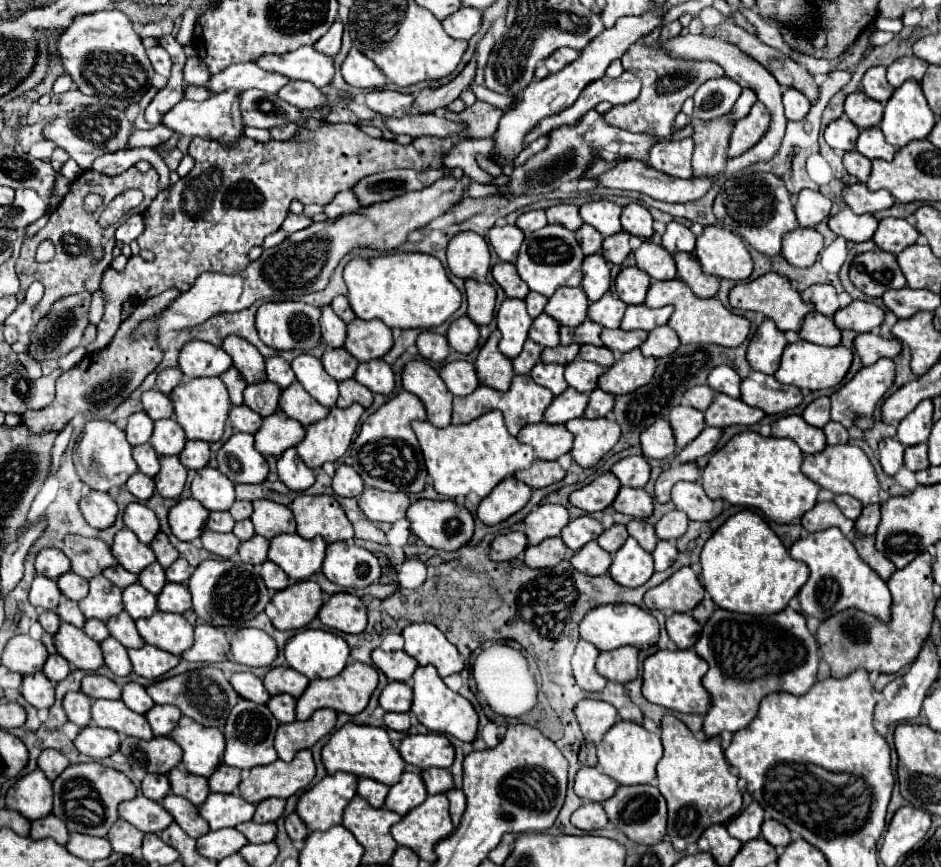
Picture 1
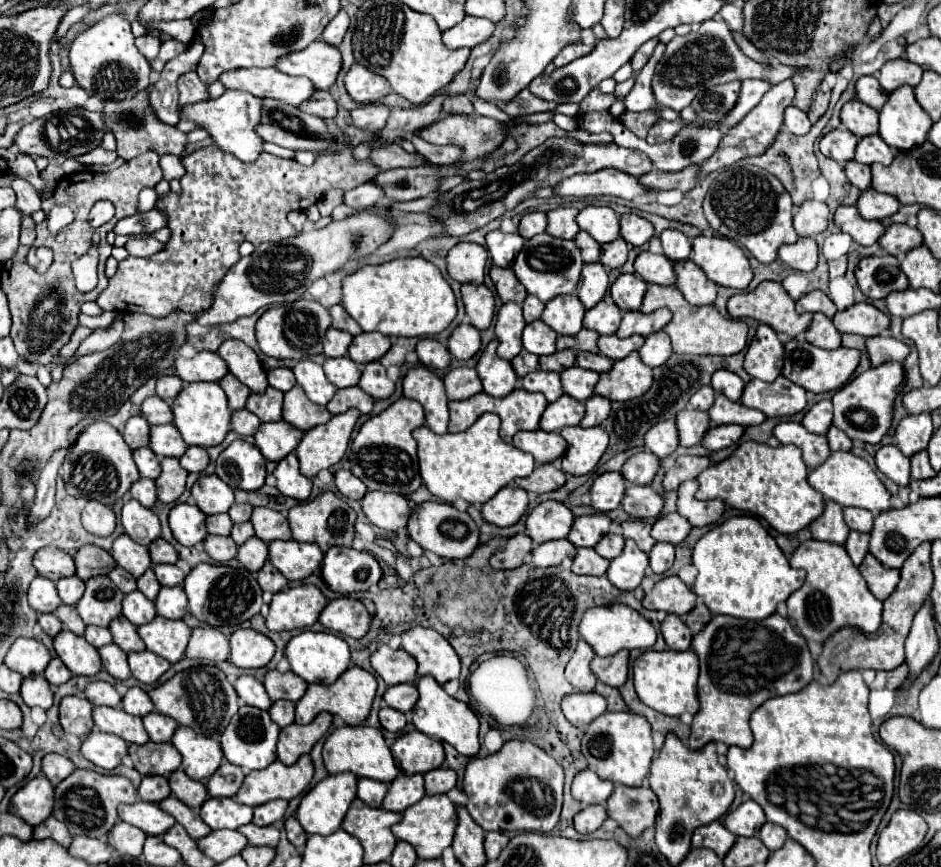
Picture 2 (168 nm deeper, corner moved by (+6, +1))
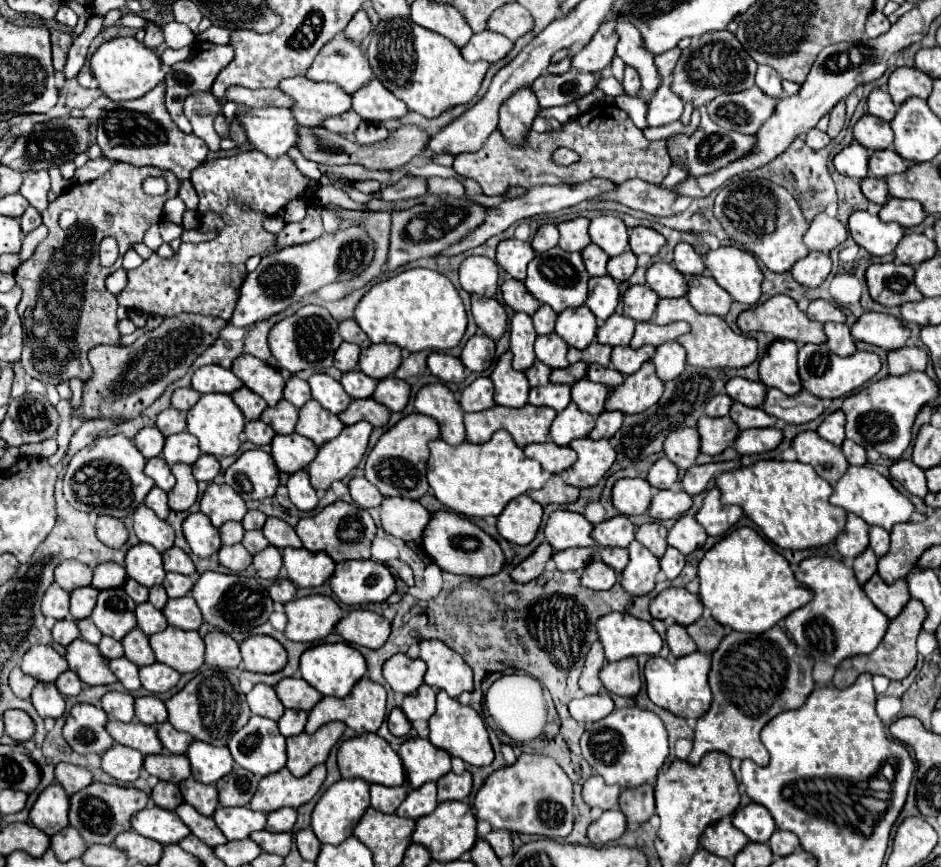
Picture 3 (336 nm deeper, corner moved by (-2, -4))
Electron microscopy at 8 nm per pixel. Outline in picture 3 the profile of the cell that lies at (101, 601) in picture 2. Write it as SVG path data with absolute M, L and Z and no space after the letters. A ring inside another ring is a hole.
M121 586L101 590L91 620L105 636L121 640L129 630L137 626L135 606L137 604L127 596L127 592Z

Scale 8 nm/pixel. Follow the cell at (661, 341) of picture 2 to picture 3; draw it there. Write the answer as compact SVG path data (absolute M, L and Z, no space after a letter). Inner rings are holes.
M665 342L657 346L657 352L653 356L653 364L657 368L657 376L667 382L679 376L685 368L685 350L679 342Z

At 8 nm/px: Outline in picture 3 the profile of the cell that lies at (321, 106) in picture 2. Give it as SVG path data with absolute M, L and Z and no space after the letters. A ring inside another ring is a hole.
M351 108L347 112L343 112L341 116L335 116L335 118L325 118L323 120L323 126L333 130L333 132L339 132L339 134L349 134L349 132L355 132L355 128L359 126L361 118L357 116L357 112Z

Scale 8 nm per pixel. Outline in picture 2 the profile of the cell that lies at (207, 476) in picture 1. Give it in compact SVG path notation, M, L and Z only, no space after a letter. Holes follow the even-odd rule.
M201 475L191 489L191 495L205 515L227 513L229 507L235 503L233 489L217 475Z

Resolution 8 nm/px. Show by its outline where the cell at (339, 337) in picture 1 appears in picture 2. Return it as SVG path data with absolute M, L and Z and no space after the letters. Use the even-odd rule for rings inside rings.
M329 329L325 333L325 339L323 339L323 347L325 347L325 357L331 357L331 359L337 359L337 357L345 357L347 355L347 349L351 345L351 335L349 333L343 333L343 331L337 331L337 329Z

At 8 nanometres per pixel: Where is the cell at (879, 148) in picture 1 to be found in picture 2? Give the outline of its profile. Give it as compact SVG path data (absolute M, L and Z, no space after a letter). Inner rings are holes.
M869 135L861 139L855 151L855 161L863 165L873 165L873 163L891 165L893 159L895 159L895 151L879 135Z

